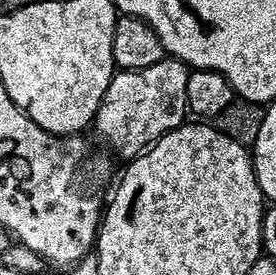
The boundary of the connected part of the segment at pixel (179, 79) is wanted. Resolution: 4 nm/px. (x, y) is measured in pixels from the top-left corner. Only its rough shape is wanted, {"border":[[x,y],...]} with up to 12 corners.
{"border":[[186,63],[118,70],[92,130],[137,158],[188,118]]}

